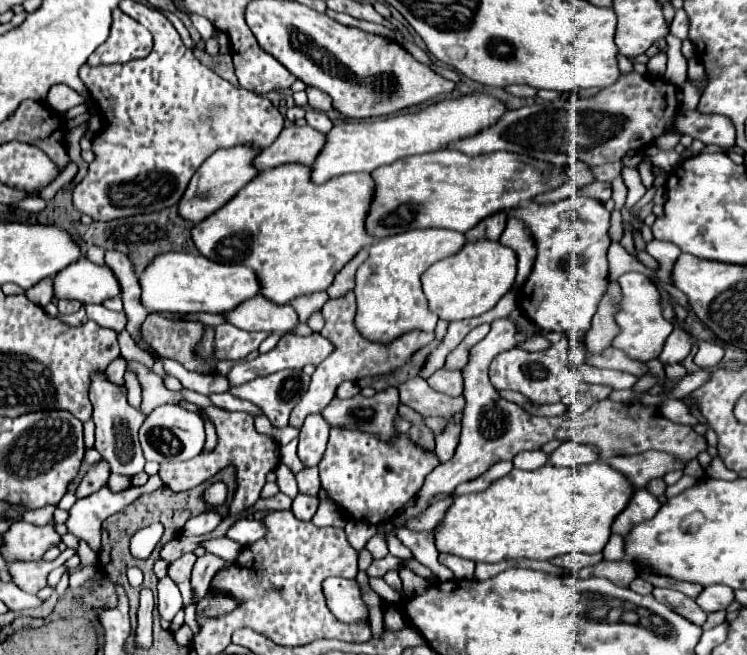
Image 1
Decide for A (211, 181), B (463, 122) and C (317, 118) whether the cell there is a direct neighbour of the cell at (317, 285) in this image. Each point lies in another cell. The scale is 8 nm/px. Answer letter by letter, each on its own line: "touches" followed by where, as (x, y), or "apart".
A: touches (228, 200)
B: touches (333, 177)
C: apart

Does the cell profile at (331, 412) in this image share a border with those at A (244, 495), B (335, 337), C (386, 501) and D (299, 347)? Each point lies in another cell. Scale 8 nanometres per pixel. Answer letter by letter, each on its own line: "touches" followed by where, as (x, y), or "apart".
A: apart
B: touches (328, 404)
C: touches (364, 431)
D: apart

